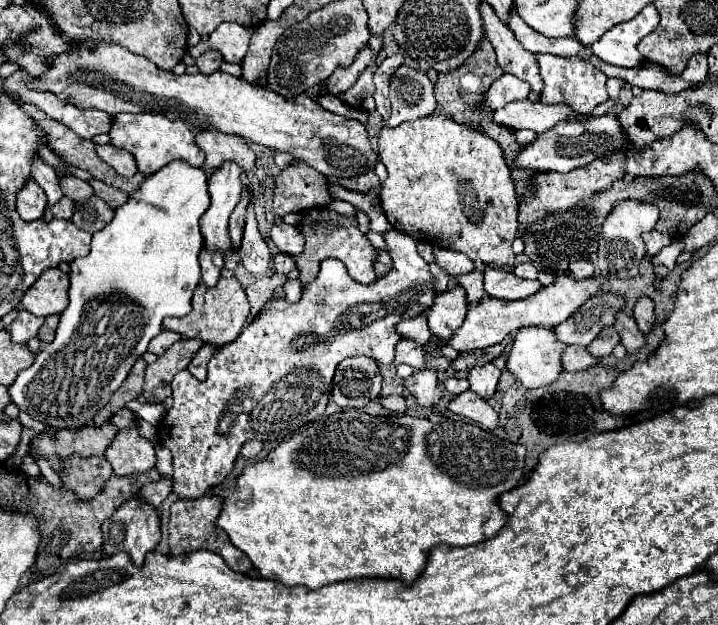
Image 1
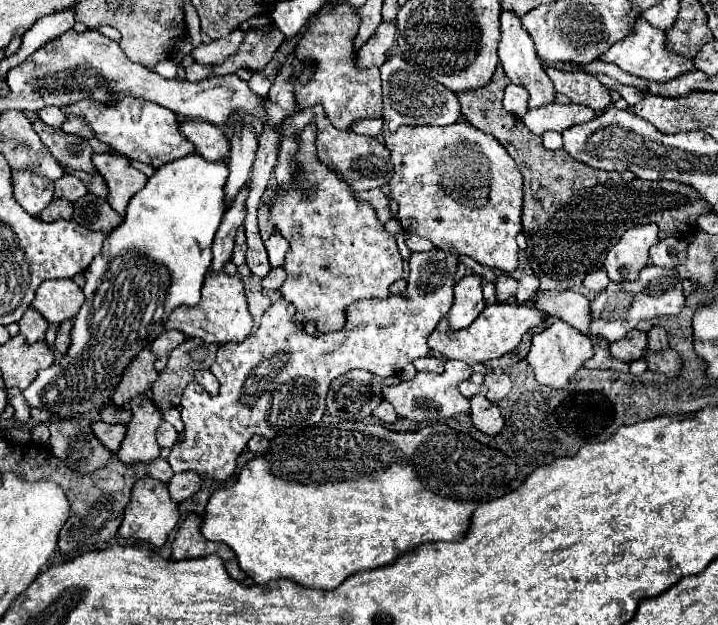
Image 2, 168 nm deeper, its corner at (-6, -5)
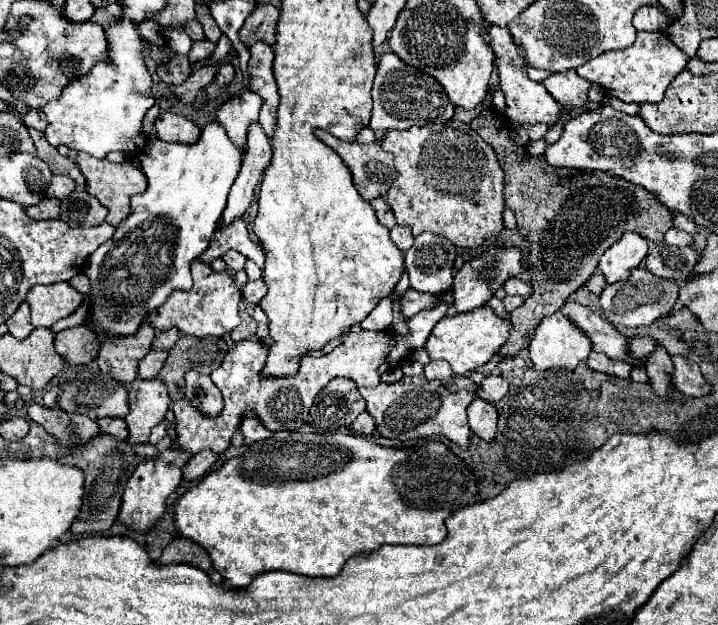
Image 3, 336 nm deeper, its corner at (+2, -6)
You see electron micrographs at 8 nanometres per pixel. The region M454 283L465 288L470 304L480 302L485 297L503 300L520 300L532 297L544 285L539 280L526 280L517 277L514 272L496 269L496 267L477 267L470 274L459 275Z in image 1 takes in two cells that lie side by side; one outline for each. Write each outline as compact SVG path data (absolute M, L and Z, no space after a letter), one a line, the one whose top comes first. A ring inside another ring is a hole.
M483 266L484 287L488 297L503 300L520 300L532 297L544 285L539 280L526 280L517 277L514 272Z
M479 267L470 274L459 275L454 279L454 283L465 288L470 304L480 302L481 299L488 297L484 287L484 271Z

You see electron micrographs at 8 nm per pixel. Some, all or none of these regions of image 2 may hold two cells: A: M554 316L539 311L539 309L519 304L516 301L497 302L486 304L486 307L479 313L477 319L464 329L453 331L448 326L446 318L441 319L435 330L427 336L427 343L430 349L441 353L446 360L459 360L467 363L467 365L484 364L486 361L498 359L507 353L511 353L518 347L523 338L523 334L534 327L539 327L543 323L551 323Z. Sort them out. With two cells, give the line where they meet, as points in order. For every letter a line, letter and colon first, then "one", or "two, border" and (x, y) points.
A: one

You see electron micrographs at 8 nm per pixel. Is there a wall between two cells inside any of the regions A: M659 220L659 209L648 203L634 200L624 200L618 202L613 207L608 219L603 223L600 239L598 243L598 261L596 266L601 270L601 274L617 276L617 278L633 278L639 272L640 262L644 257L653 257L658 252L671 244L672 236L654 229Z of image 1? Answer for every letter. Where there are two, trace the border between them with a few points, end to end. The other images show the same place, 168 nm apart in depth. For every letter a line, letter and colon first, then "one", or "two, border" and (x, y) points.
A: two, border (653, 229), (641, 236), (647, 255)

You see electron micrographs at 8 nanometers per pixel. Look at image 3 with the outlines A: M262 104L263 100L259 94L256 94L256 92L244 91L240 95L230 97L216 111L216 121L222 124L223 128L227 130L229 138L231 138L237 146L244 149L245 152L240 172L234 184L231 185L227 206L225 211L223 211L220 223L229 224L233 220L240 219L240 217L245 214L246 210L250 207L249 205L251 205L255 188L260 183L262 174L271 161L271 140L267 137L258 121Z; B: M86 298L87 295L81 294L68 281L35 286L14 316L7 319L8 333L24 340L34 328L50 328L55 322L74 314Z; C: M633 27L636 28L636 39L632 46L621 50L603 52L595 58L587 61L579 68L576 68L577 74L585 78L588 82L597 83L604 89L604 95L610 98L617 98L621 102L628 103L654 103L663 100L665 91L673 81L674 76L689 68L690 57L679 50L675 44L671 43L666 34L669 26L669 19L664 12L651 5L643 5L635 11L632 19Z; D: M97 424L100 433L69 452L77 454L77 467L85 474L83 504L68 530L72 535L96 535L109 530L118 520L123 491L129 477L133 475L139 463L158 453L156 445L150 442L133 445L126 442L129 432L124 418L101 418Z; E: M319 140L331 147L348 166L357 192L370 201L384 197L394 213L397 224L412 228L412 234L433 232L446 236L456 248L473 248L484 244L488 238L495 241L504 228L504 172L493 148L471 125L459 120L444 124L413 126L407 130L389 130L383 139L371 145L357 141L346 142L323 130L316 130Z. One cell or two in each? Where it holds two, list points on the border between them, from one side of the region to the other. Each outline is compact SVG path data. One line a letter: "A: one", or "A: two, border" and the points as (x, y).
A: two, border (258, 121), (253, 122), (247, 128), (244, 148)
B: two, border (25, 301), (29, 307), (30, 323), (34, 327)
C: two, border (636, 31), (662, 31), (665, 33)
D: two, border (100, 432), (102, 431), (117, 439), (125, 440)
E: two, border (379, 142), (393, 156), (393, 164), (397, 173), (386, 191), (385, 197)

